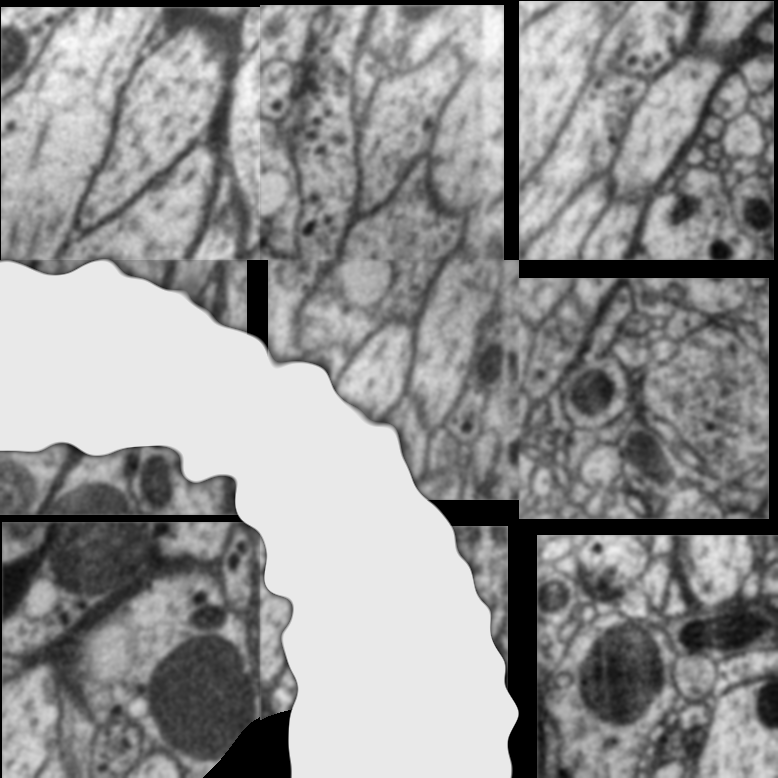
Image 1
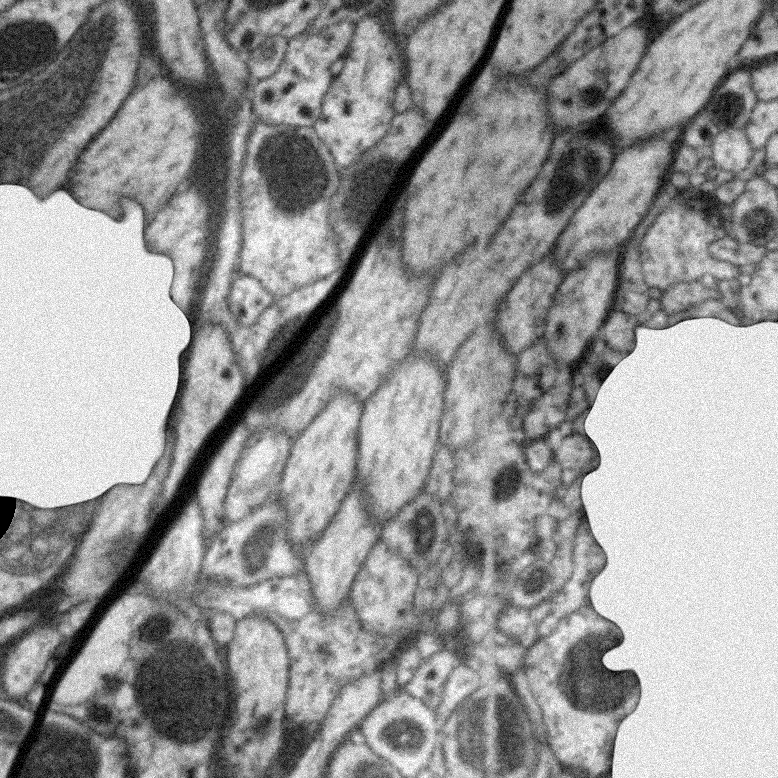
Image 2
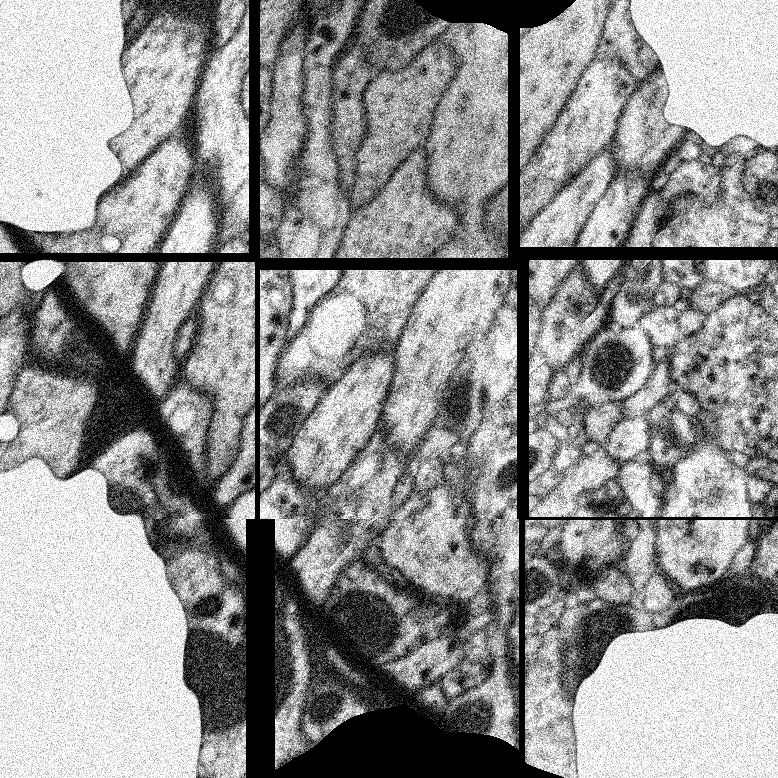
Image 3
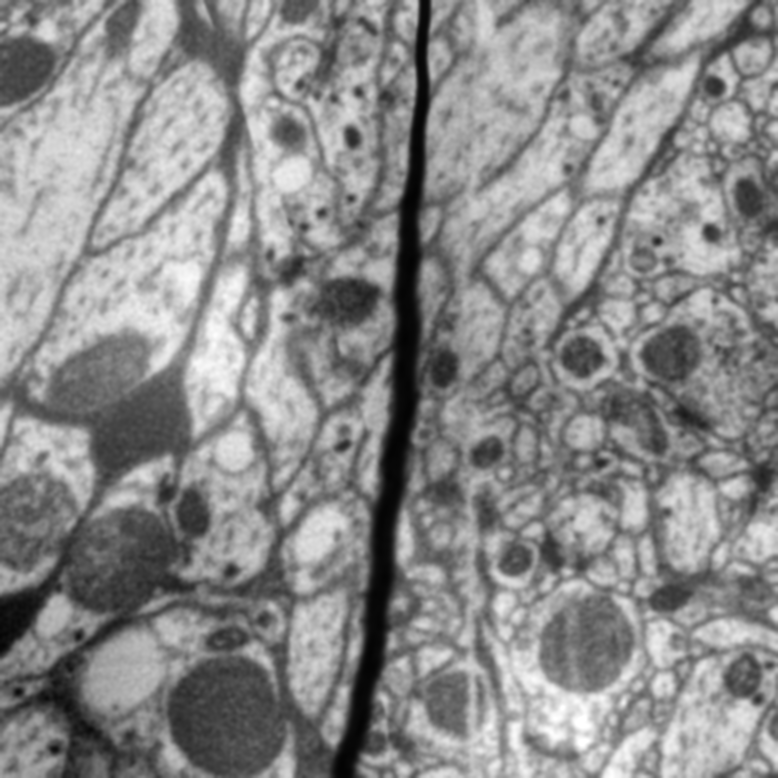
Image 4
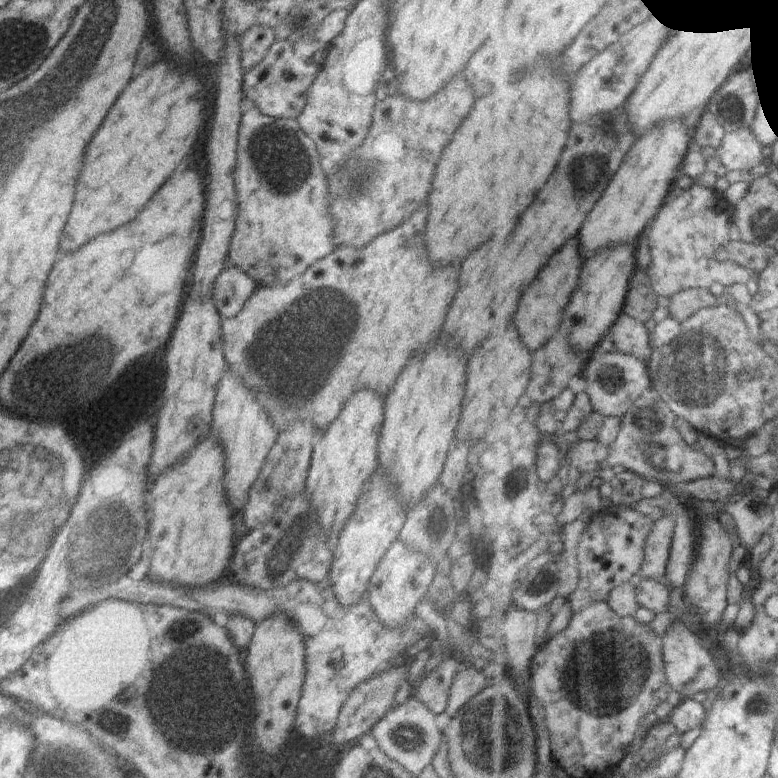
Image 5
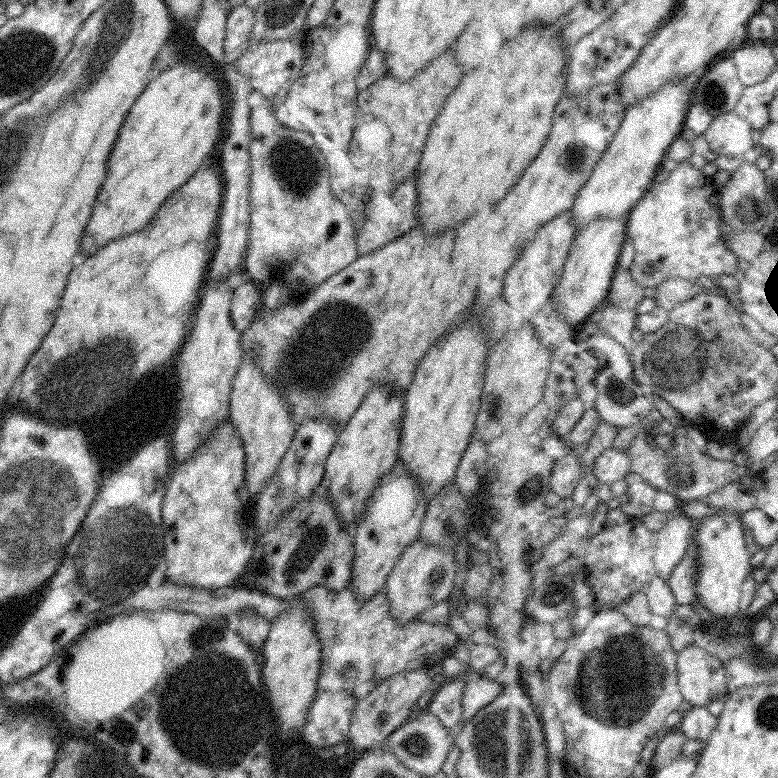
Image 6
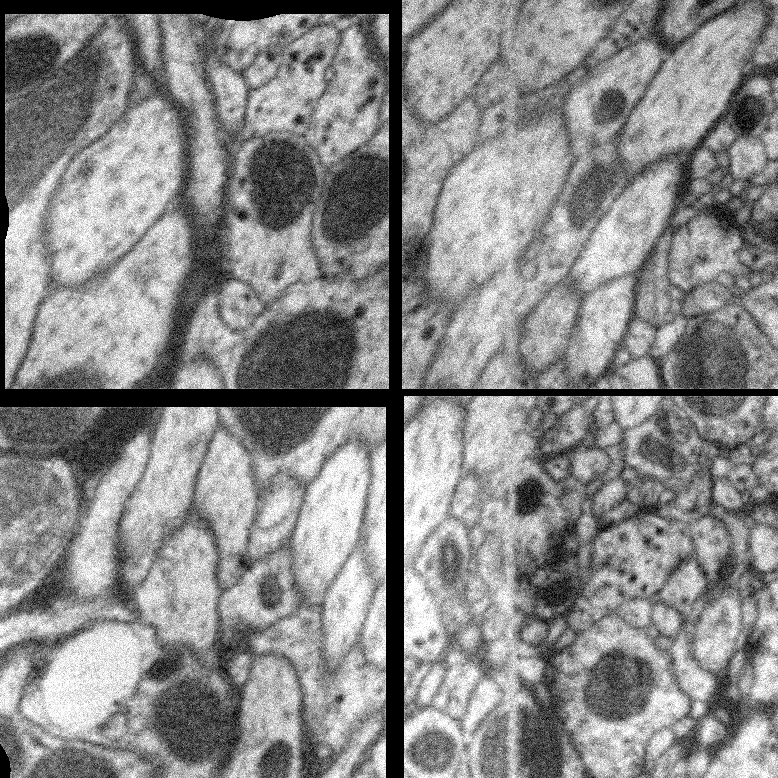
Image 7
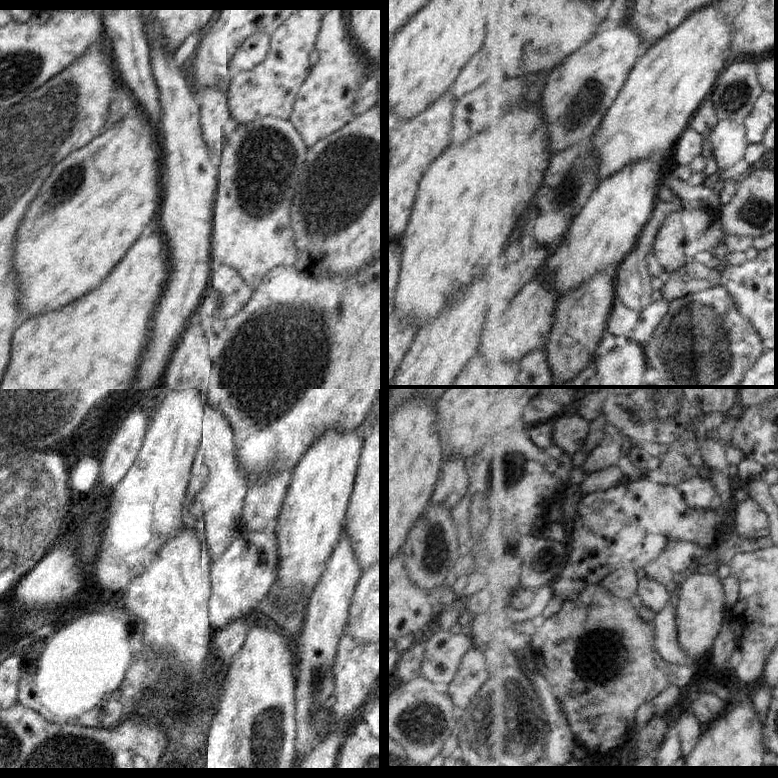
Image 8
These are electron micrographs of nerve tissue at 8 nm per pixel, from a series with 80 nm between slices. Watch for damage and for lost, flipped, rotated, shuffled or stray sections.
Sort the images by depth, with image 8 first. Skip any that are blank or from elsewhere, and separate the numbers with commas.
8, 7, 2, 5, 6, 4, 1, 3

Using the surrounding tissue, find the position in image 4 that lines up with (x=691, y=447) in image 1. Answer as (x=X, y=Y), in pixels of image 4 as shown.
(x=685, y=410)

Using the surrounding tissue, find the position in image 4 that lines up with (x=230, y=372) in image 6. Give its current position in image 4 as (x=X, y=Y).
(x=241, y=380)

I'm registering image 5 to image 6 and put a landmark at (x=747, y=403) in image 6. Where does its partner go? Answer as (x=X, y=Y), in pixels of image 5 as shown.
(x=761, y=415)

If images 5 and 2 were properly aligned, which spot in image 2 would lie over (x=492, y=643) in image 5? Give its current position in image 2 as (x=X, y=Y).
(x=485, y=639)

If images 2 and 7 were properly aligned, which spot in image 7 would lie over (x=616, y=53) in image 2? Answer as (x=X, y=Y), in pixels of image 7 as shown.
(x=637, y=57)

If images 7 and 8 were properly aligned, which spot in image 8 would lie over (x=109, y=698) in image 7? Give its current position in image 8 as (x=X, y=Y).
(x=101, y=684)

